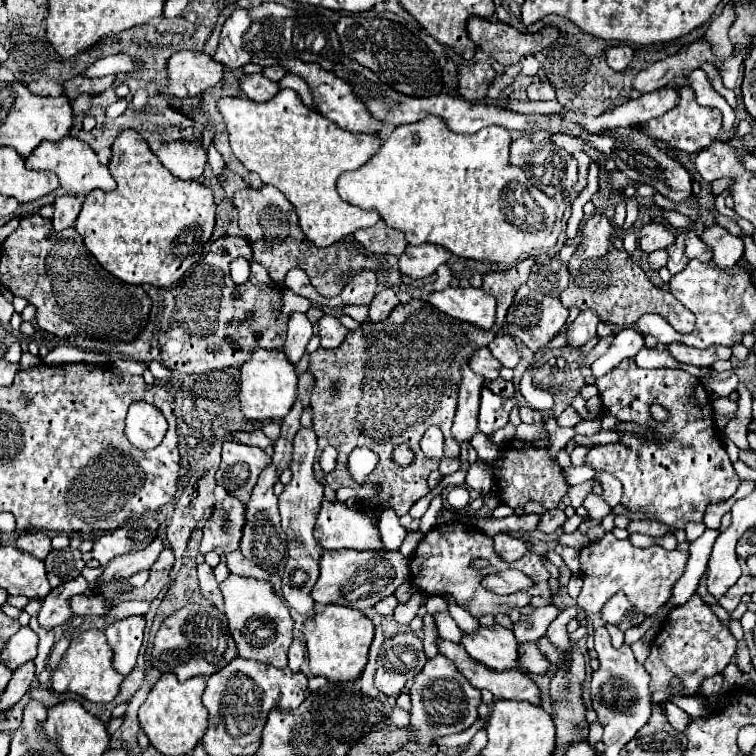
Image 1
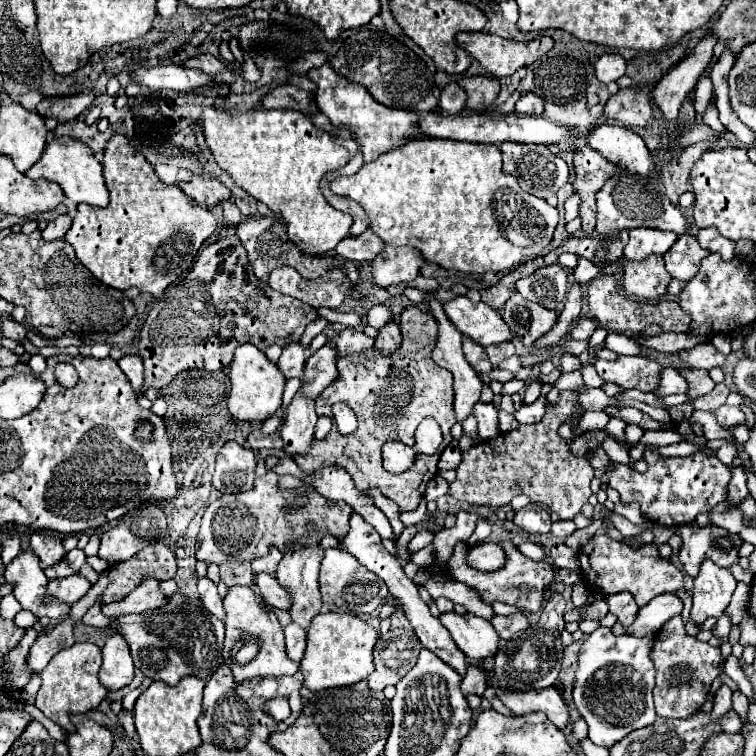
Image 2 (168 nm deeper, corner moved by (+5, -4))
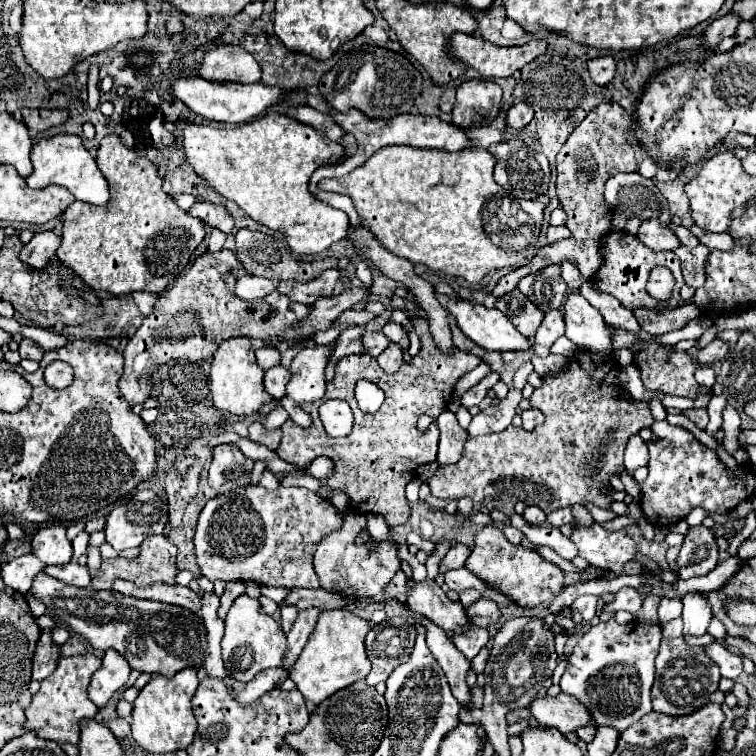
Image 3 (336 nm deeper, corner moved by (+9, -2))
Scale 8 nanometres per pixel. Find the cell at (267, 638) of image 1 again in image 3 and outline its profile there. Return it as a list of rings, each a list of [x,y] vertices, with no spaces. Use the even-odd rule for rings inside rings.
[[[246,593],[240,595],[228,615],[226,615],[226,633],[222,637],[222,659],[226,673],[236,681],[252,681],[260,671],[270,667],[282,667],[288,643],[282,627],[266,613],[262,613],[258,599],[248,597]]]

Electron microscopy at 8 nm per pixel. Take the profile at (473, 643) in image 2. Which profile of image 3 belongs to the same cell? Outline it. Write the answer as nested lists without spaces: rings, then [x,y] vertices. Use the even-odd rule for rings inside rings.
[[[426,579],[424,583],[416,583],[414,589],[408,593],[406,603],[412,611],[442,627],[448,637],[454,637],[458,629],[468,629],[472,625],[462,603],[450,601],[446,593],[430,579]]]

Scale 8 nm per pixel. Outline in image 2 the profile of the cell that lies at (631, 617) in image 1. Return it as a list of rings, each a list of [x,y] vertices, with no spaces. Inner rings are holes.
[[[628,593],[606,595],[606,603],[610,607],[610,613],[614,613],[624,627],[630,627],[634,623],[634,619],[638,615],[638,605],[632,599],[632,595],[628,595]]]

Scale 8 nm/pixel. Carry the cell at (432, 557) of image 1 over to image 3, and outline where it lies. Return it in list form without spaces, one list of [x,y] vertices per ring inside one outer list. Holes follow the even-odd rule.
[[[484,527],[476,535],[476,543],[472,555],[466,561],[466,569],[488,583],[492,589],[512,597],[522,609],[540,607],[564,589],[564,573],[558,565],[544,561],[534,549],[512,545],[498,527]]]

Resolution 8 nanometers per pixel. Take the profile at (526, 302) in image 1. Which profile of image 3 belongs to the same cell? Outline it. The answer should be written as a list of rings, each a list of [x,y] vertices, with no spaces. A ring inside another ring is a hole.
[[[518,289],[500,297],[496,301],[496,309],[500,309],[514,323],[514,327],[528,339],[534,337],[544,319],[544,313],[536,305],[532,305],[532,301],[528,301],[528,297],[524,297]]]

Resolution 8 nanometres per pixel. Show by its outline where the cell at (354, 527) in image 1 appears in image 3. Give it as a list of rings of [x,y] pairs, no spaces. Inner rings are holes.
[[[404,603],[404,611],[416,621],[416,625],[422,625],[426,629],[426,643],[432,655],[436,657],[436,661],[440,663],[440,667],[444,669],[454,697],[462,701],[462,705],[468,705],[470,687],[466,685],[466,673],[470,669],[470,661],[458,651],[458,647],[452,641],[448,641],[448,637],[444,637],[444,629],[436,627],[432,621],[426,621],[420,613],[408,609],[406,603]]]

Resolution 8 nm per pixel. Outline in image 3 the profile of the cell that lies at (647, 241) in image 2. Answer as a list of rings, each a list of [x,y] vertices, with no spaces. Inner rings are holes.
[[[642,221],[638,235],[636,235],[646,247],[654,251],[672,251],[680,245],[678,237],[672,233],[672,229],[662,227],[658,221]]]

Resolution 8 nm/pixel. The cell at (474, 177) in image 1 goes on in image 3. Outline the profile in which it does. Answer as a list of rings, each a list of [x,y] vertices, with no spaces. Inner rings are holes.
[[[386,147],[376,151],[364,165],[340,179],[322,179],[318,183],[324,191],[344,193],[354,201],[362,227],[398,257],[412,263],[422,263],[446,275],[464,277],[478,283],[490,271],[502,267],[522,267],[532,261],[538,251],[538,235],[544,219],[544,205],[538,201],[516,199],[502,185],[494,181],[496,159],[490,151],[480,147],[466,147],[462,151],[418,149],[418,147]]]

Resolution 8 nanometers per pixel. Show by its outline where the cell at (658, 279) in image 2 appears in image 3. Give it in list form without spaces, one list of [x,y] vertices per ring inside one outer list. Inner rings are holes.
[[[610,231],[610,233],[604,235],[602,255],[604,255],[604,263],[602,263],[602,267],[598,269],[598,275],[592,281],[600,291],[614,295],[626,309],[630,309],[630,311],[640,309],[640,307],[660,309],[662,305],[664,305],[664,309],[674,309],[674,307],[680,305],[680,287],[684,285],[684,279],[682,279],[682,271],[680,271],[680,261],[676,259],[676,255],[672,251],[652,251],[644,243],[640,243],[636,237],[624,237],[624,239],[618,241],[618,231]],[[658,265],[668,267],[672,271],[674,279],[676,279],[672,297],[664,303],[654,299],[652,295],[648,295],[648,291],[646,291],[646,281],[648,281],[650,269],[658,267]]]

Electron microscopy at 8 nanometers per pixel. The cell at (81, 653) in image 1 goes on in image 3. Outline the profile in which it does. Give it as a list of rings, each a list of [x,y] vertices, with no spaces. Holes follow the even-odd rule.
[[[94,653],[60,657],[56,671],[40,683],[40,691],[32,697],[30,707],[26,707],[26,729],[36,731],[40,737],[56,743],[72,743],[80,740],[80,719],[94,717],[98,707],[88,697],[88,685],[96,669],[100,669],[100,657]]]

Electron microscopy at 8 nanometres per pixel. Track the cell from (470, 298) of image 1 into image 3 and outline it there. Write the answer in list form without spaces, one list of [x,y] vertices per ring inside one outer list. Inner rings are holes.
[[[450,299],[448,311],[458,329],[486,351],[524,351],[530,347],[530,341],[498,309],[464,299]]]

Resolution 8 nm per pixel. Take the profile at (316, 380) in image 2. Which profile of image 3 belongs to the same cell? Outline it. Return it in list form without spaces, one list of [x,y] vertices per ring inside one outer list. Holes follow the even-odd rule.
[[[348,327],[340,333],[340,337],[334,341],[334,347],[332,347],[332,355],[326,363],[326,369],[324,369],[324,375],[326,375],[326,383],[330,383],[334,379],[334,373],[336,373],[336,363],[348,355],[348,353],[362,353],[364,347],[360,345],[360,333],[362,333],[362,327]]]

